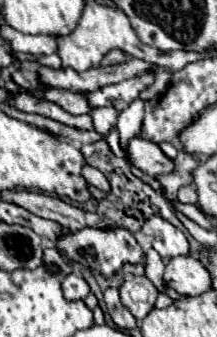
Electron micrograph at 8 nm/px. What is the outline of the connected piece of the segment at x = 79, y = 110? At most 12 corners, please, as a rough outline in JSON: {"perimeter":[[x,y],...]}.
{"perimeter":[[45,88],[45,98],[69,114],[89,114],[81,94]]}

